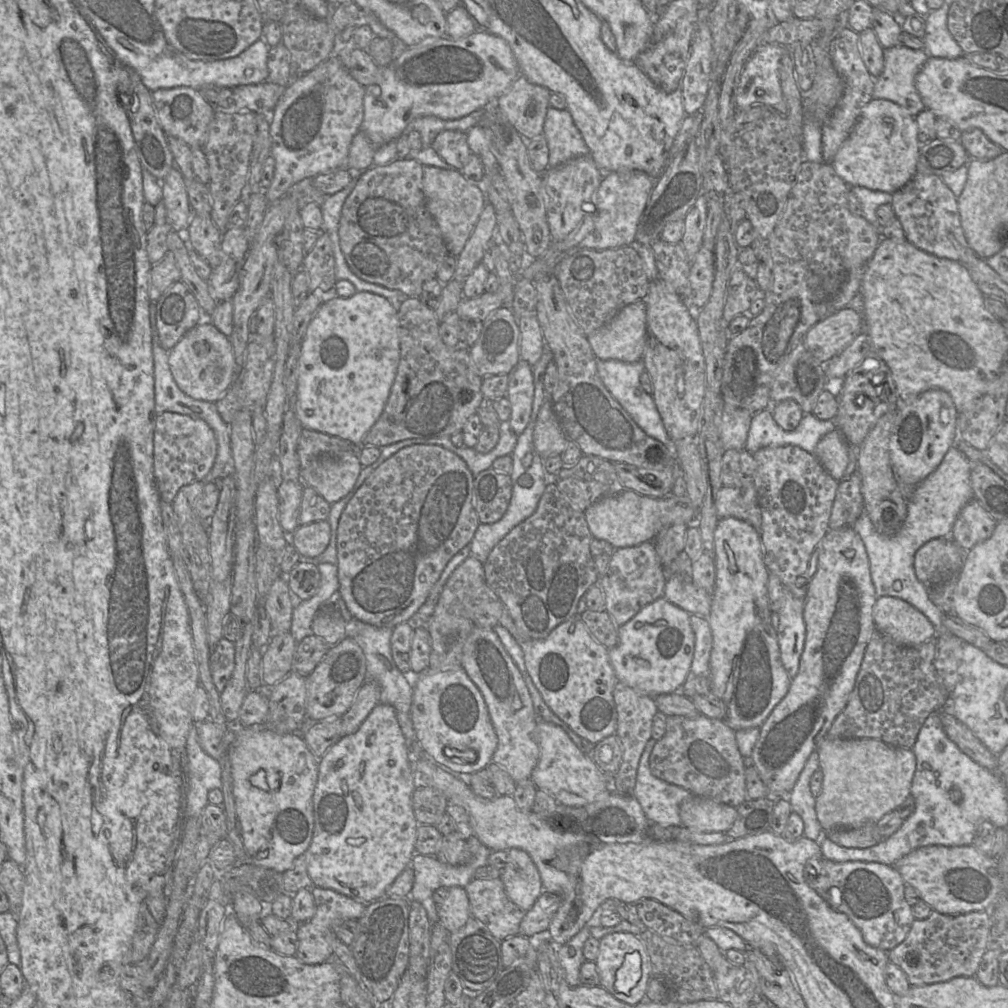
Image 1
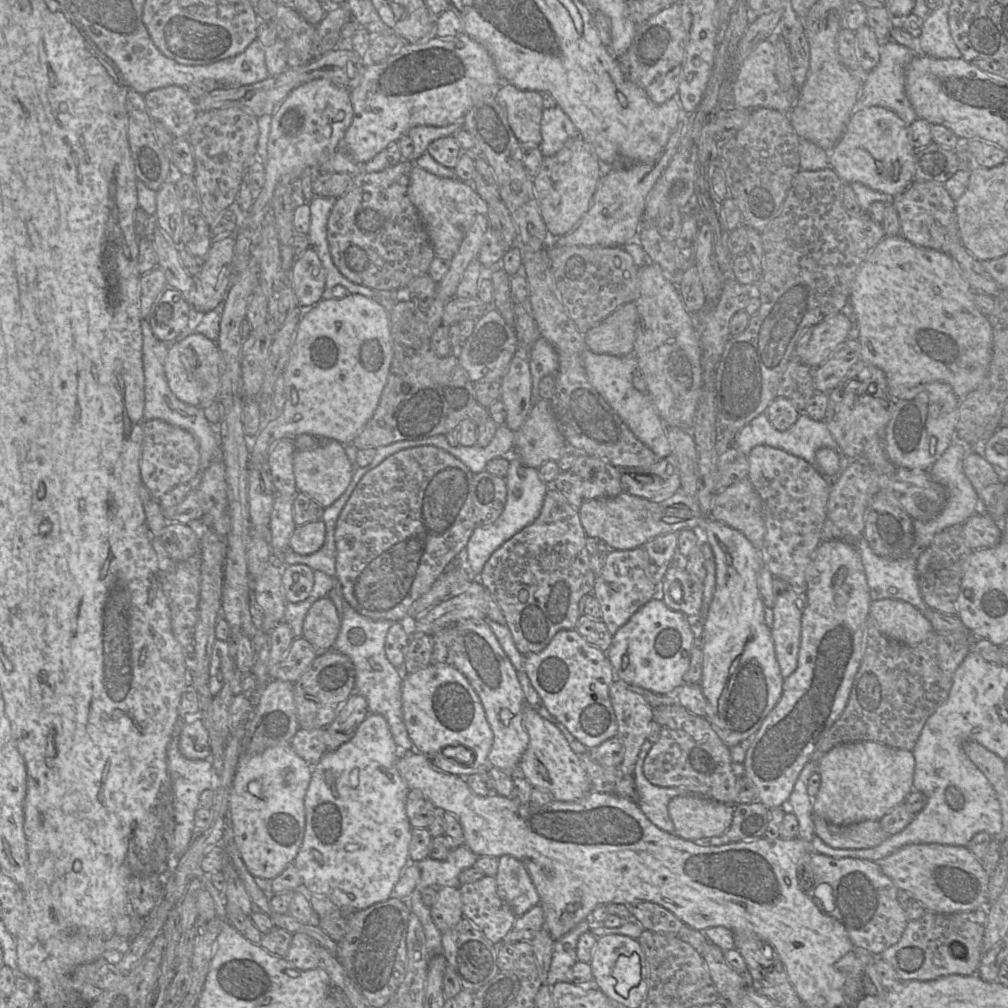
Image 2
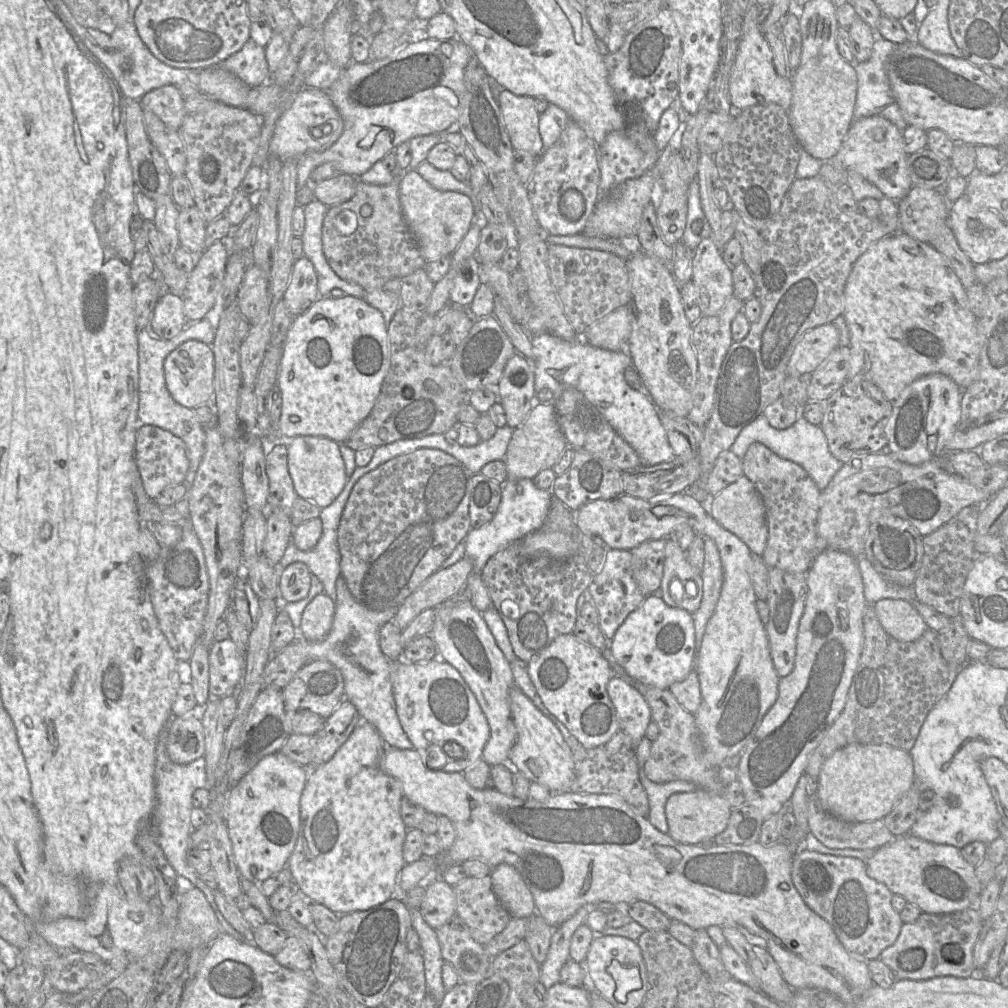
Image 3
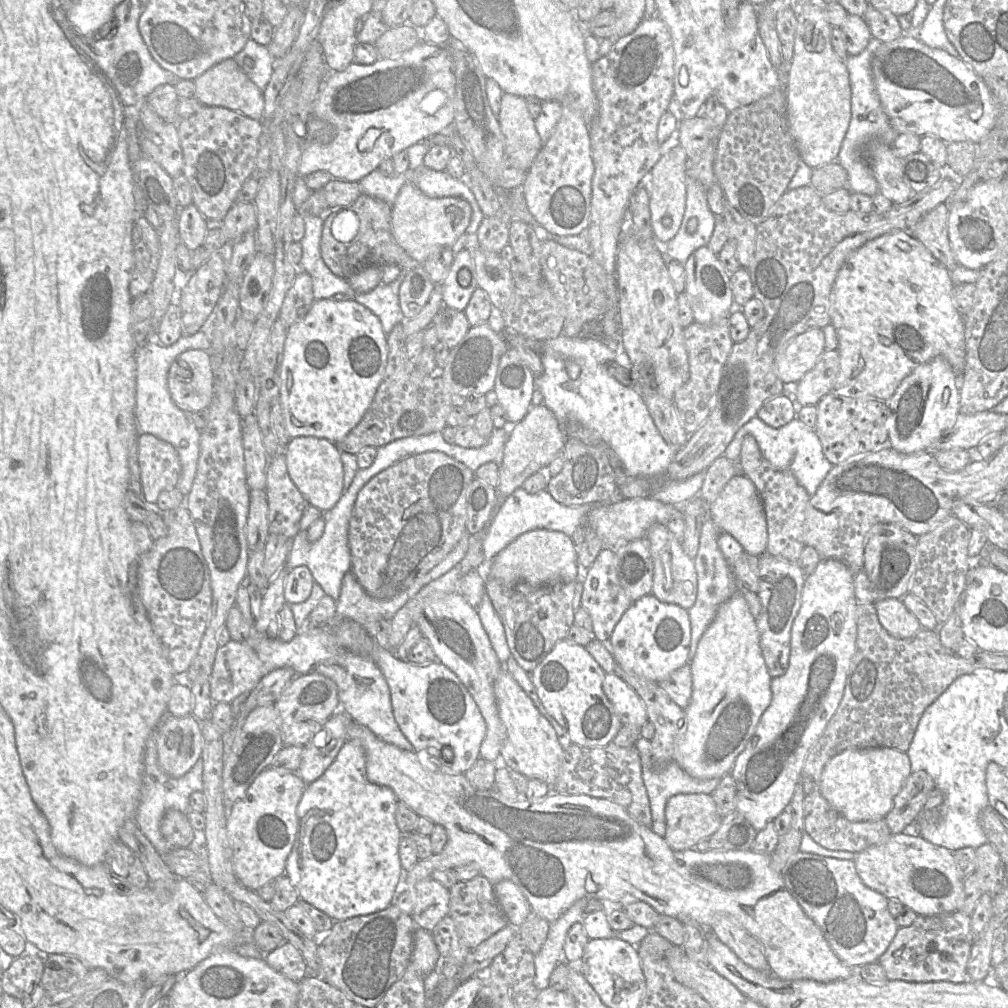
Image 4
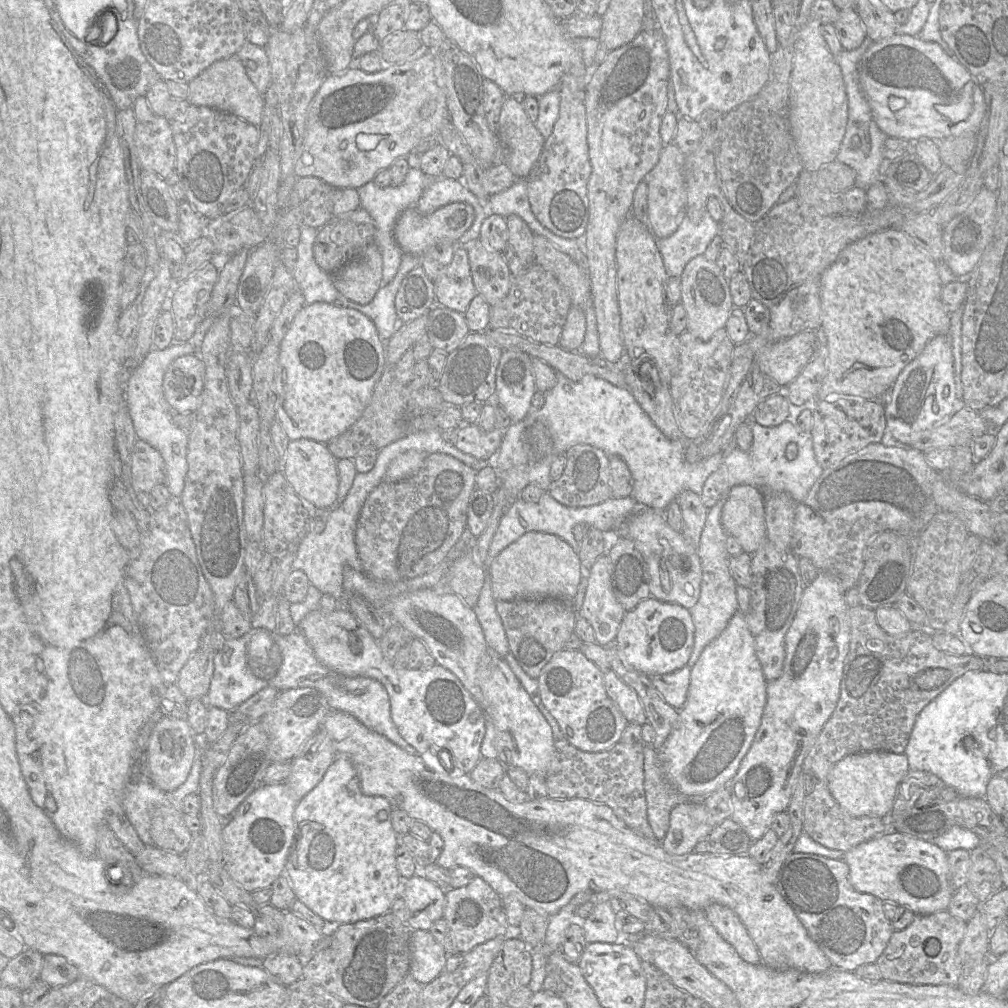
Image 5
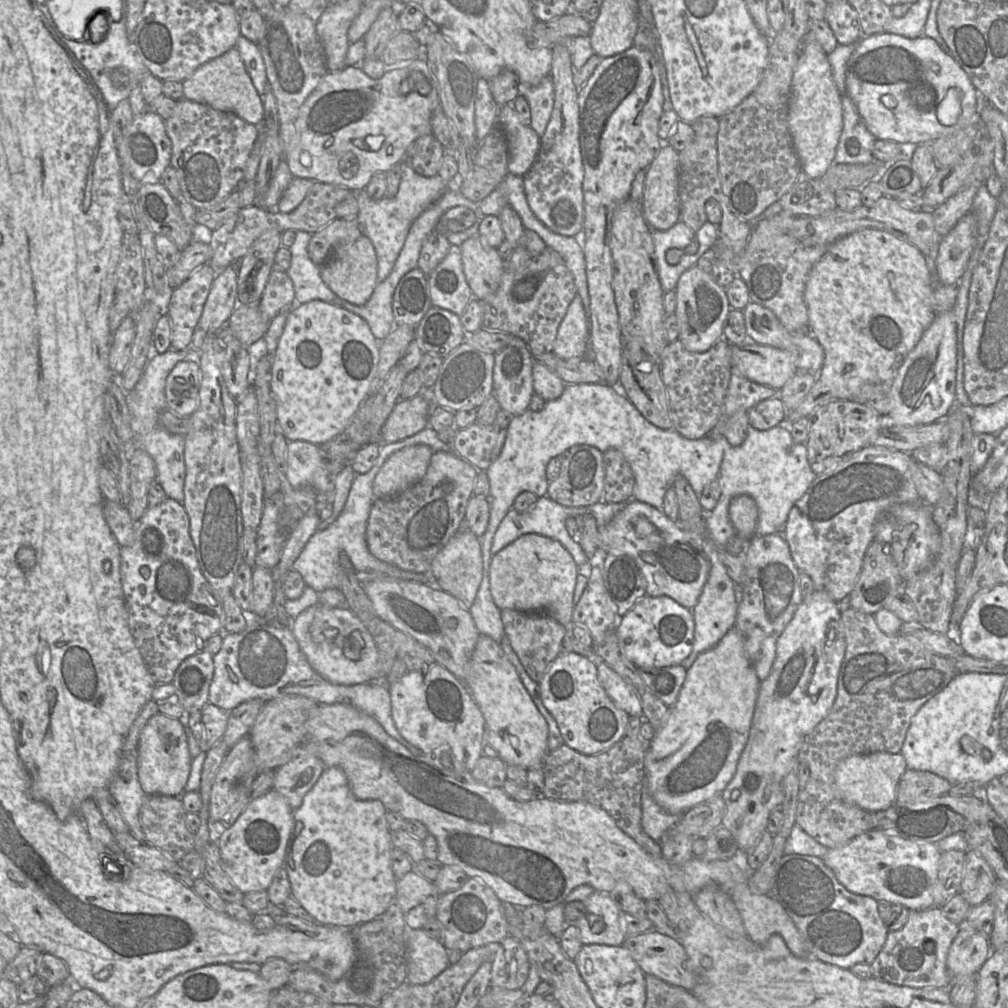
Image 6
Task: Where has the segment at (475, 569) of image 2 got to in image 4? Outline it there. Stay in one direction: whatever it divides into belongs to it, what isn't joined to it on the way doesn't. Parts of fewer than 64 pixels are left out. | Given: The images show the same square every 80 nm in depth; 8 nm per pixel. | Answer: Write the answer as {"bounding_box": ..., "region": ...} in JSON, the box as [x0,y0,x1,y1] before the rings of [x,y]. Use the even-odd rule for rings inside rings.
{"bounding_box":[482,487,595,561],"region":[[[523,487],[517,488],[497,511],[493,509],[491,513],[491,521],[485,528],[482,540],[484,561],[492,560],[501,550],[527,531],[547,529],[562,532],[572,538],[577,527],[587,526],[587,514],[595,505],[564,506],[555,501],[547,490],[529,494]]]}

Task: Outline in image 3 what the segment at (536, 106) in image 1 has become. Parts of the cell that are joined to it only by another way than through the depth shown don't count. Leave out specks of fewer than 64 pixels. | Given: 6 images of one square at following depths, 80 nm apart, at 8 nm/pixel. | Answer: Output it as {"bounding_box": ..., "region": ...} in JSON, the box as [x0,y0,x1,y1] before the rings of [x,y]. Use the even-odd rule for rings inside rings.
{"bounding_box":[498,90,544,157],"region":[[[503,90],[498,103],[513,149],[539,157],[544,149],[539,133],[540,114],[535,108],[535,99]]]}

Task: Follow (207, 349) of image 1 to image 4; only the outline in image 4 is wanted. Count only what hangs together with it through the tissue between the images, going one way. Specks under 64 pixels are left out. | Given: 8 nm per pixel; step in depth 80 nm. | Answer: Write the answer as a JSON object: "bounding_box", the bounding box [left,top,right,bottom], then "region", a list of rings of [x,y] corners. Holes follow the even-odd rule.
{"bounding_box":[166,350,213,411],"region":[[[187,350],[167,367],[166,385],[172,402],[182,411],[204,411],[213,396],[211,358],[205,350]]]}

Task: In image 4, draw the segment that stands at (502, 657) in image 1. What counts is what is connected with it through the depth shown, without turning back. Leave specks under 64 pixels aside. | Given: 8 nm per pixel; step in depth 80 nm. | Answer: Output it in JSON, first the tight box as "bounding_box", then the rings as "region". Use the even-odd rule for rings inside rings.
{"bounding_box":[415,591,507,762],"region":[[[456,591],[426,605],[415,625],[420,629],[422,636],[430,642],[436,660],[455,673],[481,711],[486,722],[486,735],[480,747],[480,758],[491,762],[497,761],[507,738],[494,694],[494,682],[503,664],[490,643],[476,609]]]}

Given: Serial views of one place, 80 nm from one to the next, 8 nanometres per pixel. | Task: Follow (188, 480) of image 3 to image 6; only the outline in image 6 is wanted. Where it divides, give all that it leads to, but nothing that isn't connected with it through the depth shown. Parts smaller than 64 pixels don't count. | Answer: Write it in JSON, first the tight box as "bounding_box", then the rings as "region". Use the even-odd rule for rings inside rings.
{"bounding_box":[126,343,200,504],"region":[[[190,343],[182,351],[168,350],[165,353],[156,353],[148,360],[135,387],[126,393],[126,404],[131,416],[134,439],[128,446],[143,448],[153,459],[156,467],[156,481],[162,486],[166,496],[180,504],[184,500],[184,482],[186,467],[184,461],[185,436],[168,432],[159,423],[159,414],[166,409],[165,399],[166,380],[174,366],[179,361],[193,361],[200,364],[200,351],[194,349]]]}

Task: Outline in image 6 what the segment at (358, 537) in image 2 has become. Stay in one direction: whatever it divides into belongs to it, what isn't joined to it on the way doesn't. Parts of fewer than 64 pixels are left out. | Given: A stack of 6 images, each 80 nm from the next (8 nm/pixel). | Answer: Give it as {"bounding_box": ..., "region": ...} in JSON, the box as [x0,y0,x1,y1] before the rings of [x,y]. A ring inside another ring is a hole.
{"bounding_box":[366,451,478,573],"region":[[[436,451],[424,477],[400,494],[390,498],[374,499],[366,526],[366,543],[369,552],[378,560],[402,570],[415,573],[430,573],[433,558],[454,536],[465,517],[478,469],[455,452]]]}

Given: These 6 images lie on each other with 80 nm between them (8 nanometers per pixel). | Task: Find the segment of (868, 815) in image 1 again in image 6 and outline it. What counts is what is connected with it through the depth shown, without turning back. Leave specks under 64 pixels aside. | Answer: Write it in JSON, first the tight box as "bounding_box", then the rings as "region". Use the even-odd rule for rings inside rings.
{"bounding_box":[835,752,907,813],"region":[[[871,752],[851,755],[835,768],[835,783],[842,798],[871,813],[889,808],[896,799],[898,783],[907,769],[903,755],[889,752]]]}

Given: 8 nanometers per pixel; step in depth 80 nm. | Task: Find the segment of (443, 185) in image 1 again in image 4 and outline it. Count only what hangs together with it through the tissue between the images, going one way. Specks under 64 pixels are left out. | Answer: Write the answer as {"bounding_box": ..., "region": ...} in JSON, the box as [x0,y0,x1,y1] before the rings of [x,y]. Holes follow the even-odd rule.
{"bounding_box":[391,182,472,264],"region":[[[413,182],[405,183],[392,204],[391,231],[404,251],[419,264],[442,248],[457,249],[472,216],[470,204],[460,197],[431,198]]]}

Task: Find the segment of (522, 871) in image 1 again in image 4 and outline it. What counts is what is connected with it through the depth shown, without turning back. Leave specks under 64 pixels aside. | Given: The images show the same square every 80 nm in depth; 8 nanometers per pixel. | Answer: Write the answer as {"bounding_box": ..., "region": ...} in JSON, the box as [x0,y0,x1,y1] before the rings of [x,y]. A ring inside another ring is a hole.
{"bounding_box":[493,880,532,929],"region":[[[502,880],[493,886],[508,923],[518,929],[532,912],[528,900],[520,888],[510,880]]]}

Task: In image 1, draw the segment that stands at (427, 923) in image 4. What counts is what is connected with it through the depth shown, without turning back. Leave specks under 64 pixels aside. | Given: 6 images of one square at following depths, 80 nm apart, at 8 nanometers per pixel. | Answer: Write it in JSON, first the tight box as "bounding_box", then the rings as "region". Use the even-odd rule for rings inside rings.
{"bounding_box":[437,887,471,933],"region":[[[450,887],[449,895],[441,905],[438,905],[437,913],[450,933],[463,927],[471,917],[470,902],[465,889]]]}

